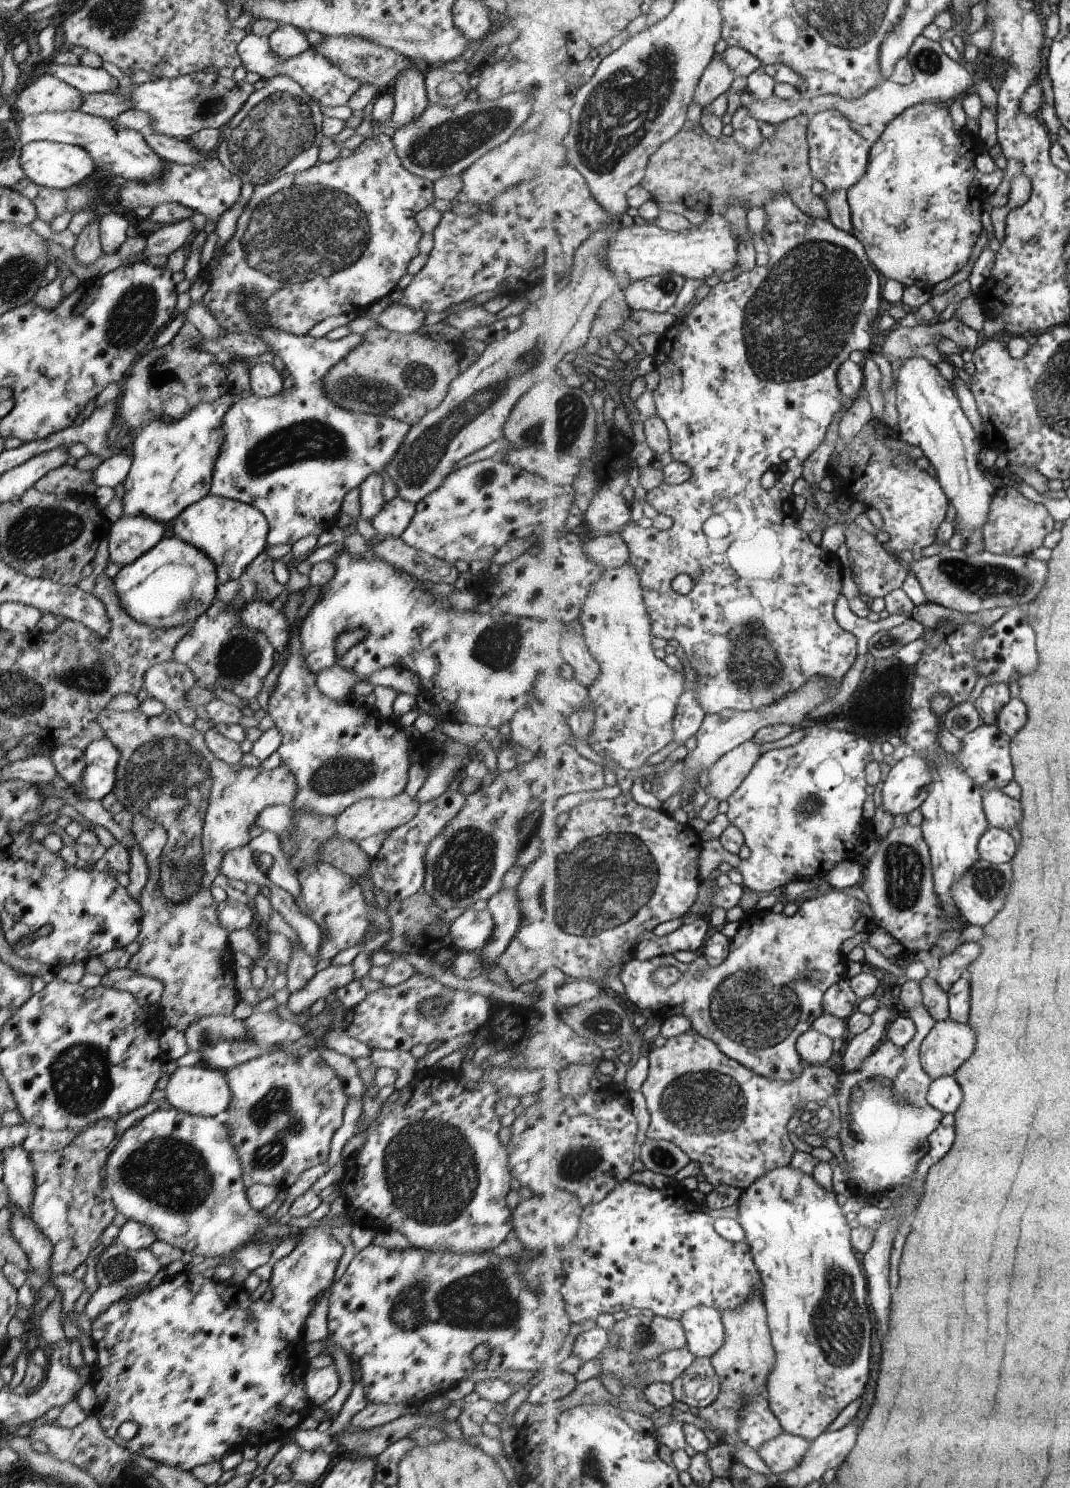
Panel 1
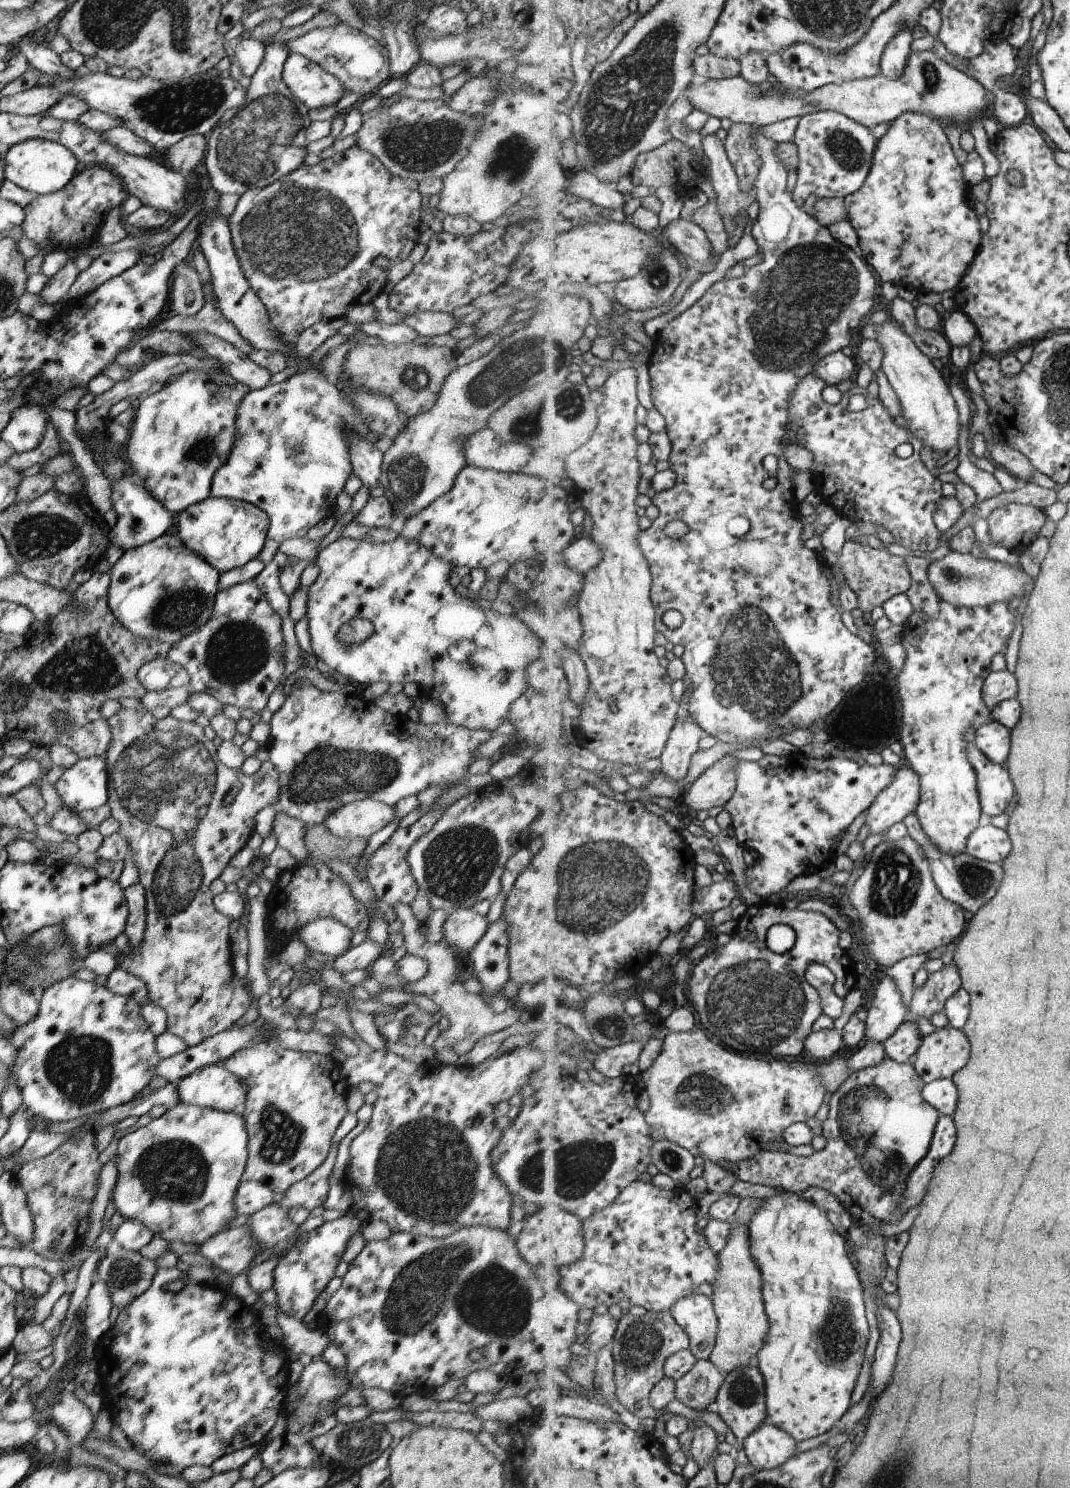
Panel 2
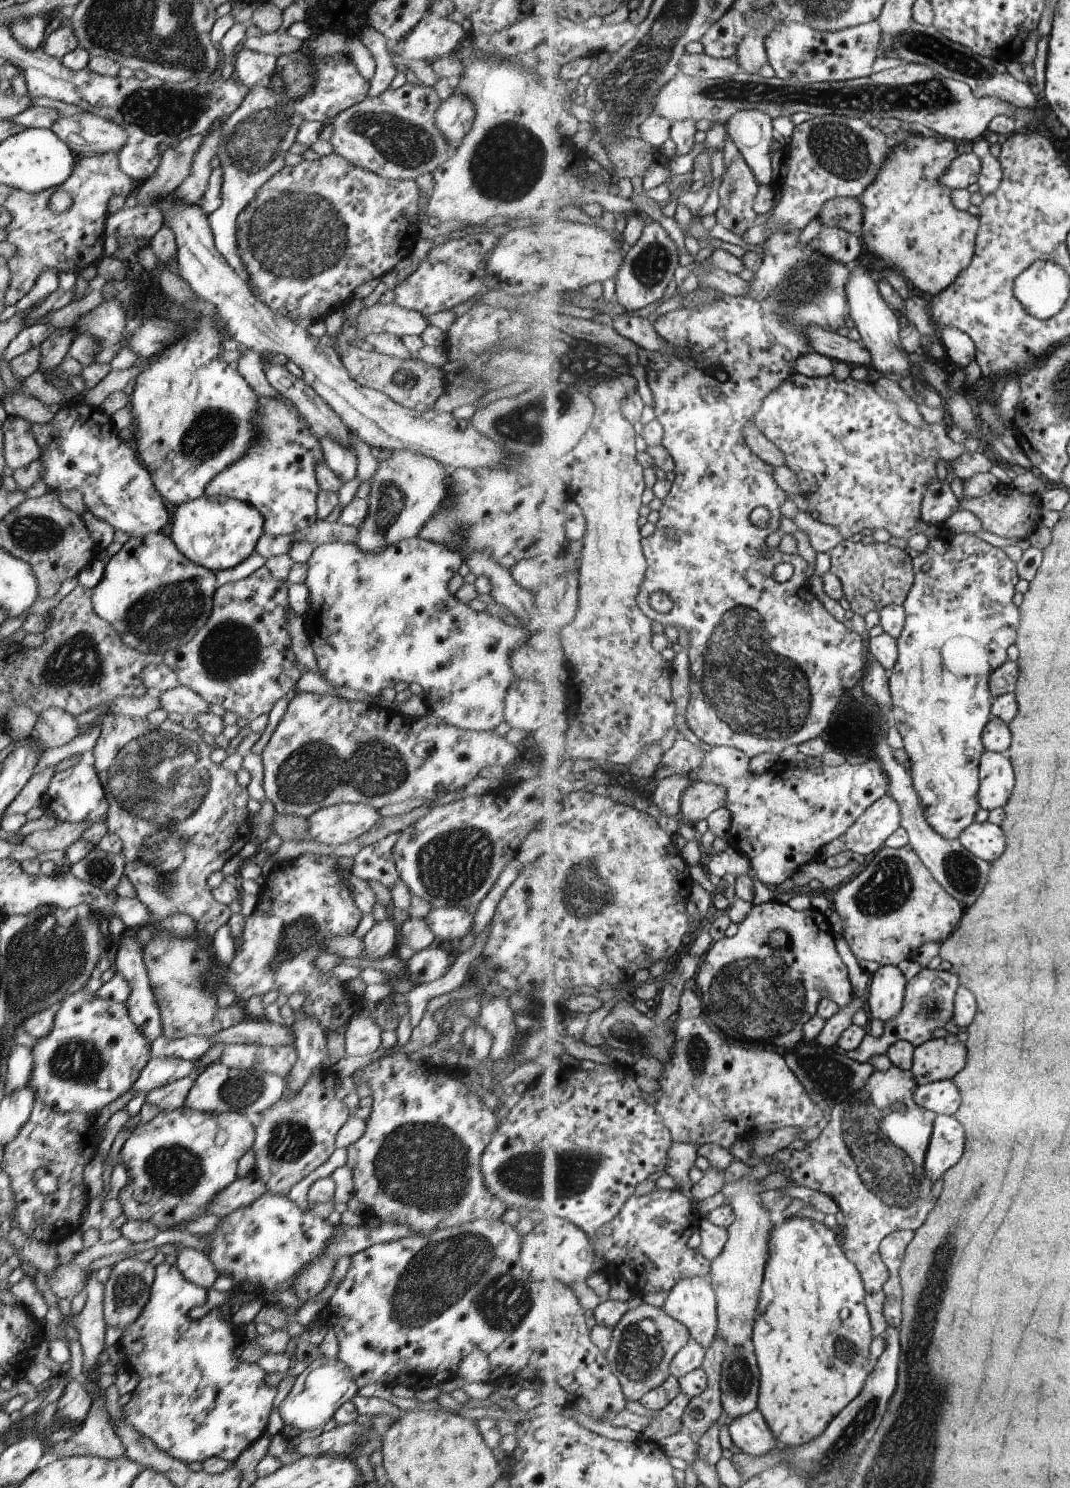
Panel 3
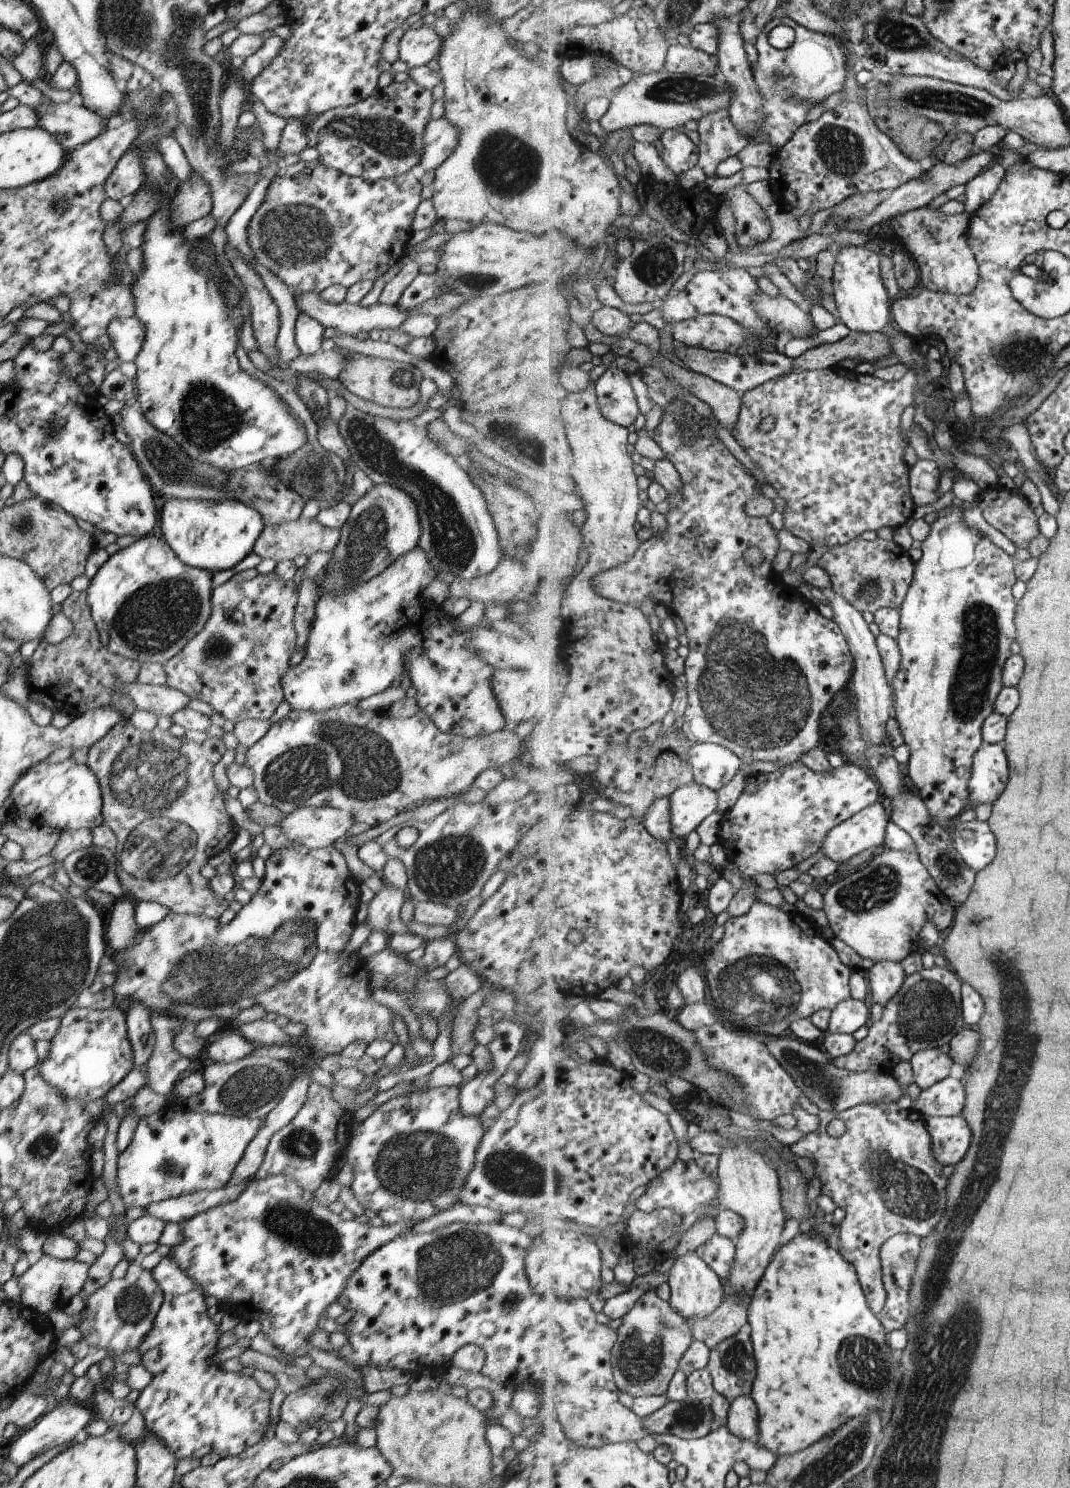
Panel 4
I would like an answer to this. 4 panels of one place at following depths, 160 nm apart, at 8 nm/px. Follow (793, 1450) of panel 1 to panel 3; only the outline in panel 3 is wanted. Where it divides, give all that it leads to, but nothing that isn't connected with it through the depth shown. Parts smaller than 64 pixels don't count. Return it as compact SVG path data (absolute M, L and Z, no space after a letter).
M759 1408L731 1422L729 1433L741 1452L754 1457L768 1455L773 1448L781 1448L781 1443L774 1436Z

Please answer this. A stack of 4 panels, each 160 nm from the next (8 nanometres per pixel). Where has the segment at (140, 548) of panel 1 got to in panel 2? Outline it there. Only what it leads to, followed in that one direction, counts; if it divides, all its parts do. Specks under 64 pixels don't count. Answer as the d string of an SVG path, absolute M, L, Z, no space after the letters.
M128 466L124 469L124 475L116 483L110 483L110 487L110 501L115 510L116 521L108 533L109 544L122 551L136 549L160 537L173 524L171 513L140 485L140 481L130 474Z

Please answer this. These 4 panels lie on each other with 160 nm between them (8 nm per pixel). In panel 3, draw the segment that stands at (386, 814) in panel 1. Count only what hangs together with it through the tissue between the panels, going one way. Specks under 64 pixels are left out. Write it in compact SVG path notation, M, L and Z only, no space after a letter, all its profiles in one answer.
M339 803L320 808L306 819L308 834L323 844L355 840L381 820L377 811L361 803Z

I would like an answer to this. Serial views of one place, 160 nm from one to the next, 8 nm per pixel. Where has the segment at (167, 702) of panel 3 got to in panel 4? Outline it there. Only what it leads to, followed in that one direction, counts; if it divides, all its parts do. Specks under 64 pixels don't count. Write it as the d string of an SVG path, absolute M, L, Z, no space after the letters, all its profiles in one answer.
M139 682L124 685L121 695L129 695L138 710L149 711L156 717L172 716L174 712L184 709L190 698L180 690L167 685L142 685Z

